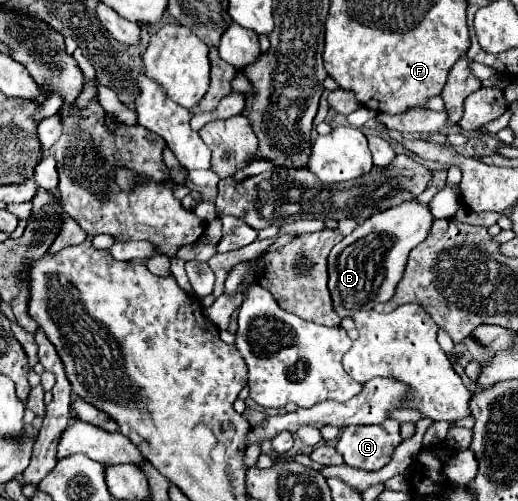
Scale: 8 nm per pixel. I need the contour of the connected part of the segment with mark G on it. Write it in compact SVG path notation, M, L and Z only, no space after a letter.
M390 418L382 424L344 428L338 436L336 450L344 456L348 466L378 470L390 462L394 448L400 442L400 424Z

